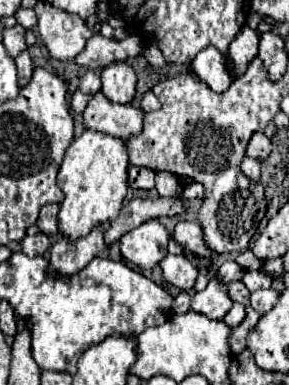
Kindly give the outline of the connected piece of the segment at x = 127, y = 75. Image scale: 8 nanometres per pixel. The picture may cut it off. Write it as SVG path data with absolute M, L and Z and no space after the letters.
M119 61L101 71L101 91L115 103L129 103L135 95L137 75L127 61Z

